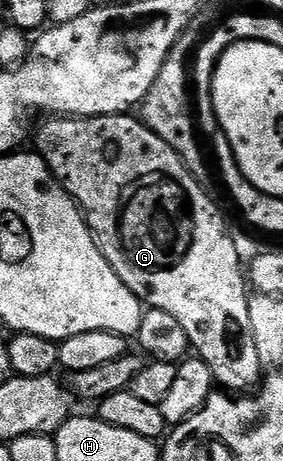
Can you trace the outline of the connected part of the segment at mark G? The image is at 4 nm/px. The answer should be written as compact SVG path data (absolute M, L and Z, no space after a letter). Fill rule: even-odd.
M132 114L118 116L54 116L45 119L45 124L36 132L35 151L44 159L48 169L56 175L56 180L71 194L80 211L84 213L84 221L88 224L88 229L92 232L96 244L100 247L100 252L106 258L106 262L110 262L114 274L118 274L118 278L122 278L122 282L126 287L148 308L166 310L166 314L171 314L181 324L182 330L186 330L186 338L191 351L199 359L204 360L206 366L210 366L217 385L221 389L232 394L247 393L261 383L262 365L258 358L258 346L254 343L254 326L250 326L250 306L248 305L250 284L246 279L245 265L244 268L240 265L240 252L236 249L231 234L228 233L228 224L224 221L219 206L208 197L210 195L209 189L203 188L196 181L190 174L188 167L182 162L182 158L178 158L178 154L174 154L174 150L170 150L170 146L166 146L166 142L162 142L162 138L158 138L158 134L154 134L154 130L150 130L145 126L143 119L133 116Z

